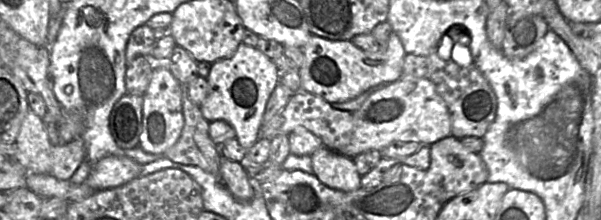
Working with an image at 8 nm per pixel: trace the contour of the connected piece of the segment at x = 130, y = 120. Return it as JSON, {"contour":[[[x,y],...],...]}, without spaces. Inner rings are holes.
{"contour":[[[125,94],[113,106],[109,118],[111,135],[120,148],[139,145],[143,121],[143,96]]]}

